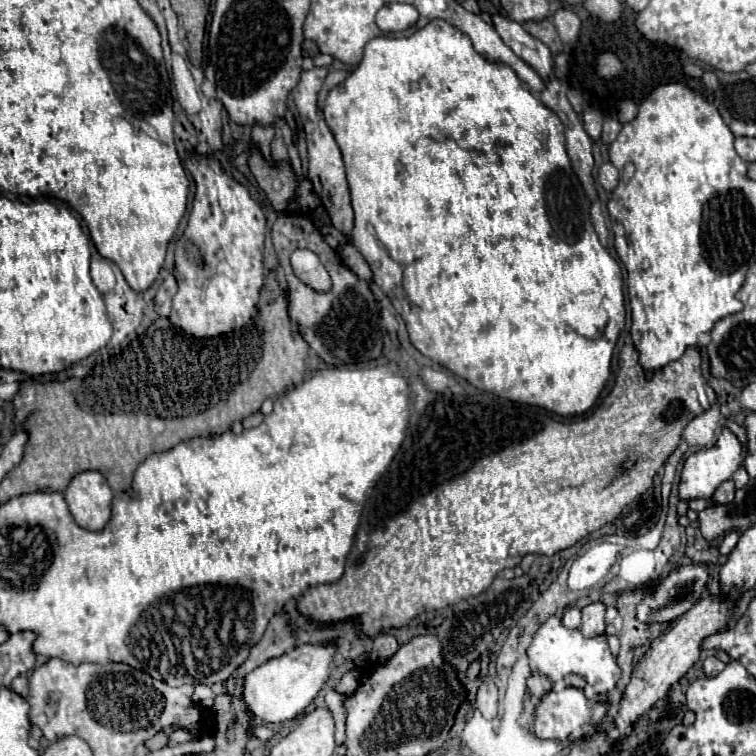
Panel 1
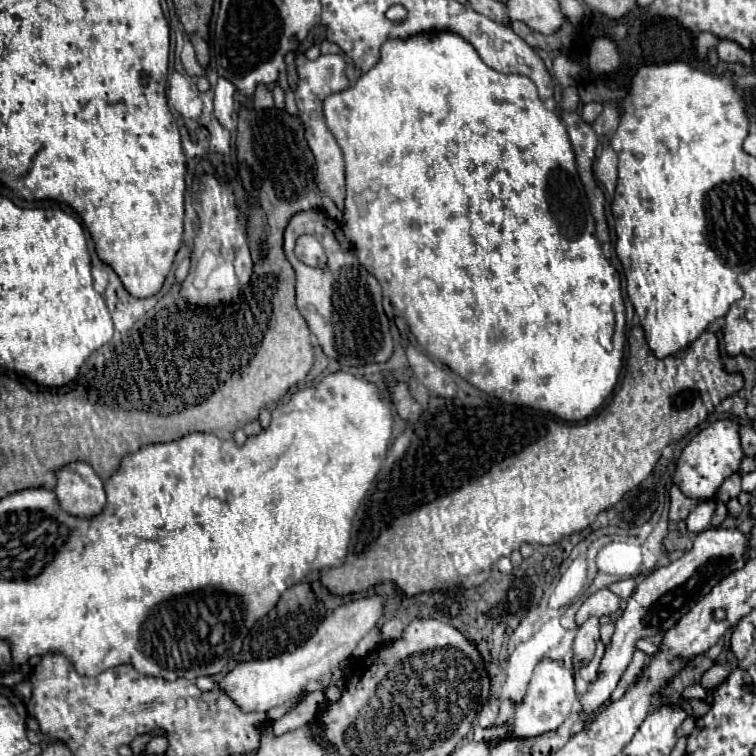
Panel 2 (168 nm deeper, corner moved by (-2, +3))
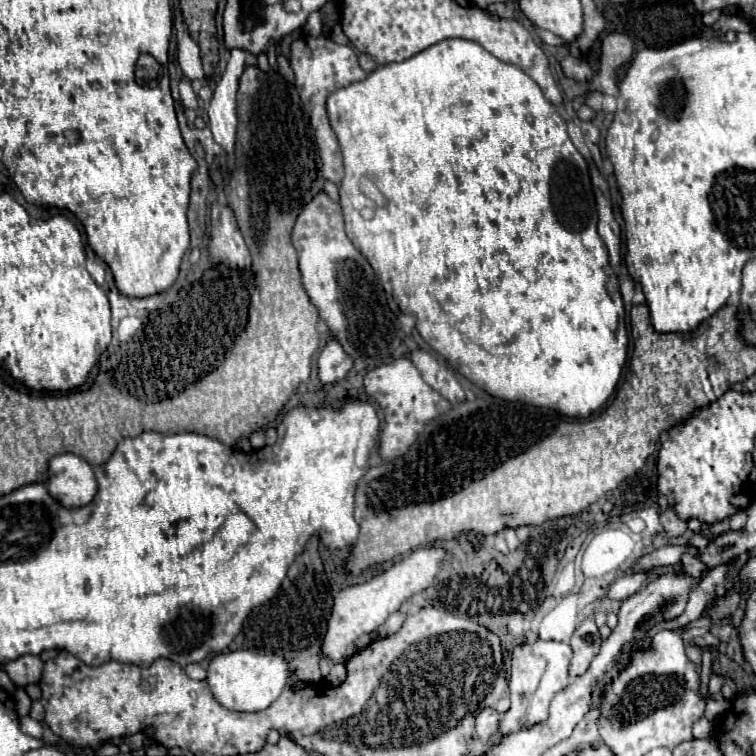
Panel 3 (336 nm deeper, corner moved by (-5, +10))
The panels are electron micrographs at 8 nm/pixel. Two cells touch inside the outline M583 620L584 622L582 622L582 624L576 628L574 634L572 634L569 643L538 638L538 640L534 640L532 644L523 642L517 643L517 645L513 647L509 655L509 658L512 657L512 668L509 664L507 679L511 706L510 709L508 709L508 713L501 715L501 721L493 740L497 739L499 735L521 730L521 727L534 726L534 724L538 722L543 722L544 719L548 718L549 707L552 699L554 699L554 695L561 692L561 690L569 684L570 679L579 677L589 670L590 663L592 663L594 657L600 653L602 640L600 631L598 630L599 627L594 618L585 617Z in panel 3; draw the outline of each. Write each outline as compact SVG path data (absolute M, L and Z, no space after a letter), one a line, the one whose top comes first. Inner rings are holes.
M585 617L583 620L584 622L576 628L569 642L573 651L569 662L570 679L579 677L589 670L590 663L600 653L602 645L599 627L594 618Z
M538 638L532 644L526 642L517 643L511 650L509 658L512 657L512 668L508 666L508 685L509 685L509 698L511 702L508 713L501 715L496 735L493 740L497 739L499 735L508 734L511 731L521 730L521 727L534 726L538 722L543 722L548 718L549 707L554 695L561 692L566 685L569 684L569 662L572 659L573 651L569 643L556 640L543 640Z

